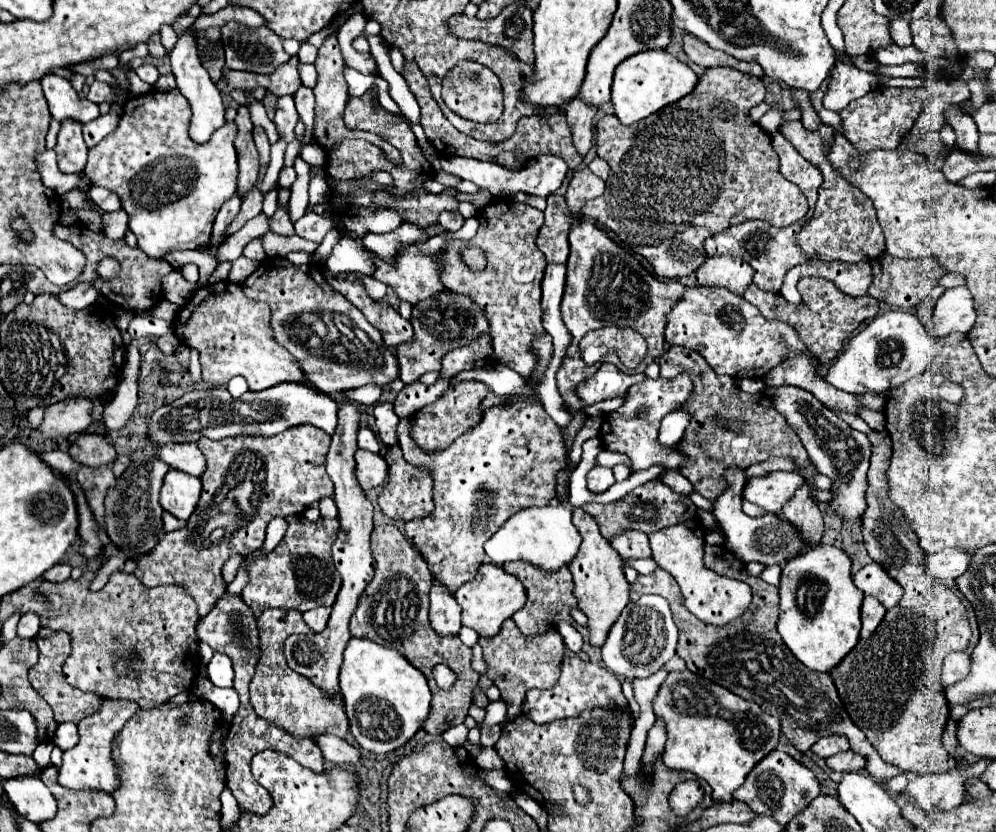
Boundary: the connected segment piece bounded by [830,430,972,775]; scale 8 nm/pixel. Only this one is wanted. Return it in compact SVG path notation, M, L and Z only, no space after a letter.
M872 430L868 434L868 440L872 444L872 456L866 490L868 508L862 516L862 536L870 558L882 564L884 570L904 588L904 596L892 610L886 612L876 632L868 640L860 640L854 646L854 650L830 672L830 676L836 684L836 690L840 694L840 700L844 702L848 716L868 736L868 740L878 750L880 758L884 758L884 762L890 762L902 770L910 770L917 775L947 772L951 769L948 763L950 754L946 754L942 746L942 730L948 722L950 706L944 688L940 684L940 672L946 654L964 652L968 648L968 640L972 636L970 622L960 598L948 586L932 586L932 580L924 574L924 552L920 550L918 538L914 530L908 526L904 514L900 514L900 510L896 510L896 506L892 506L892 500L888 498L888 480L886 480L886 470L890 466L888 432Z

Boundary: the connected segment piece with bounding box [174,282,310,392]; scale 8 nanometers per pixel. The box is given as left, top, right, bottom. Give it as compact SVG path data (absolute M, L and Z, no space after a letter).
M218 282L214 286L202 286L198 292L178 310L178 318L174 320L176 336L180 338L182 344L192 346L200 354L200 364L202 364L202 376L206 382L212 382L216 386L226 386L230 378L234 376L244 376L248 382L250 390L266 390L272 388L280 382L300 382L300 384L310 384L304 378L304 372L300 370L300 364L288 350L284 350L280 344L276 346L276 340L272 338L272 328L270 324L270 308L266 302L256 302L250 300L238 284L232 282Z

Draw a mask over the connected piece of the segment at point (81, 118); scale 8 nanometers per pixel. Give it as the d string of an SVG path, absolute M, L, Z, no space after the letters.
M46 74L41 79L41 85L54 120L58 120L58 122L76 120L80 124L86 124L100 116L98 106L88 100L80 100L76 90L70 86L70 82L66 78Z

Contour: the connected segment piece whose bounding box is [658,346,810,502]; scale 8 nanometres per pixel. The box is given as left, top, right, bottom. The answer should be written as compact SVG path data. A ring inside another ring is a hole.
M682 346L668 348L660 356L658 366L662 378L676 378L678 374L686 372L692 374L692 382L696 382L692 398L688 398L688 402L684 402L682 406L682 410L690 414L690 424L680 440L680 452L690 462L680 466L680 472L692 482L694 490L704 498L708 498L710 502L714 502L722 494L724 486L728 486L724 478L724 472L728 468L748 468L752 464L766 462L768 458L774 456L794 460L798 470L810 464L810 458L798 434L788 426L786 418L778 414L768 394L756 394L754 398L742 394L730 376L714 374L714 370L704 362L704 358L698 352L692 352ZM716 416L722 416L726 420L742 420L744 422L742 434L732 434L730 430L724 430L720 424L716 424L718 422Z

